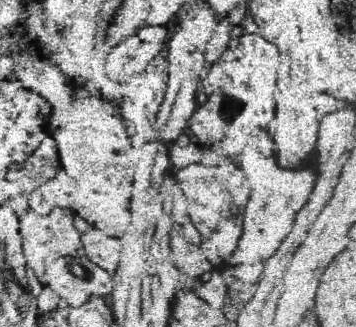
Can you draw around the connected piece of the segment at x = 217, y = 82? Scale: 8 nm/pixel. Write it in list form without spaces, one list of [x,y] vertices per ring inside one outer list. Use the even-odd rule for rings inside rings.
[[[242,34],[232,38],[224,54],[202,76],[202,90],[208,100],[196,108],[190,128],[204,148],[212,148],[224,158],[240,156],[248,140],[262,134],[276,114],[280,50],[260,34]]]

